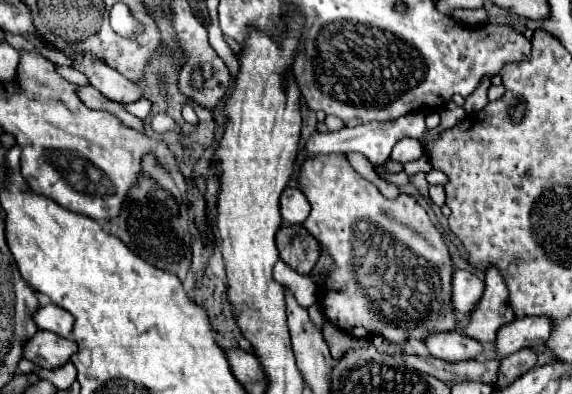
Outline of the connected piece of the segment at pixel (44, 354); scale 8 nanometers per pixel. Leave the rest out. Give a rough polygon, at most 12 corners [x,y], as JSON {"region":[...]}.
{"region":[[38,330],[24,358],[40,368],[64,366],[76,350],[74,340]]}

